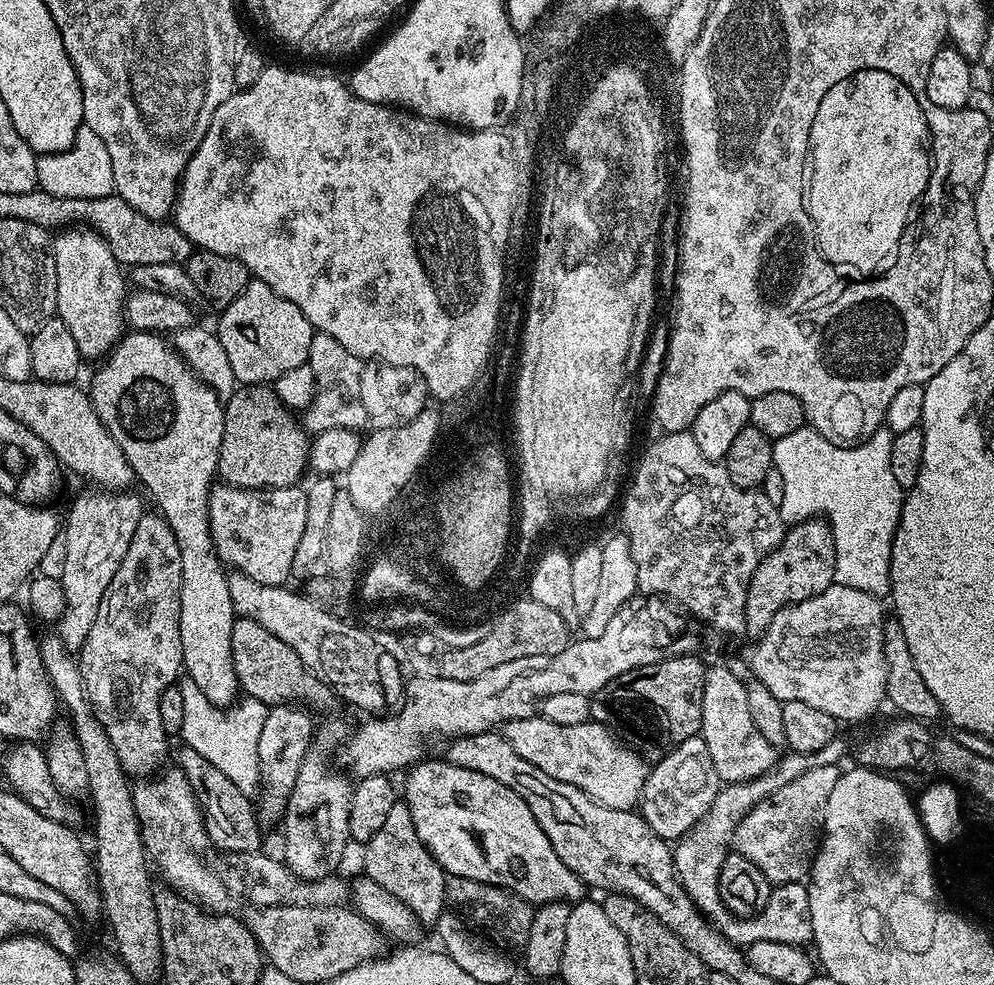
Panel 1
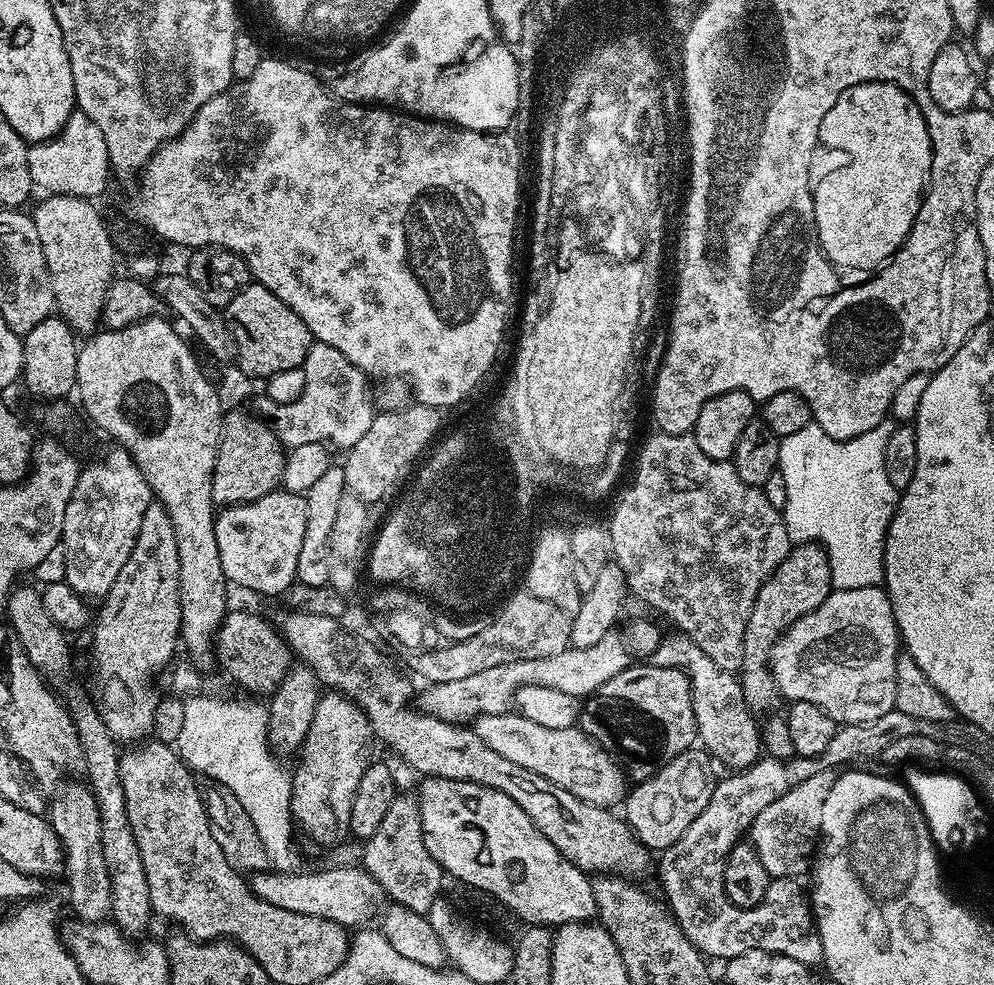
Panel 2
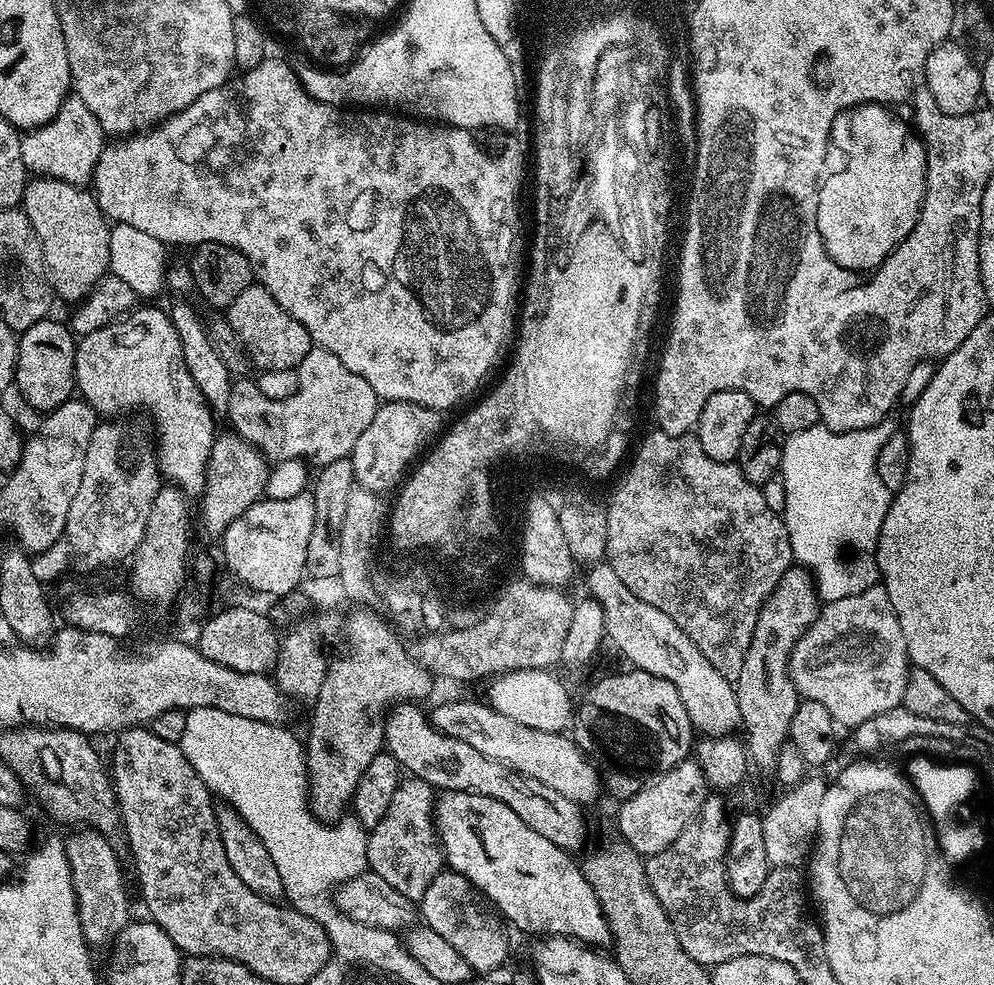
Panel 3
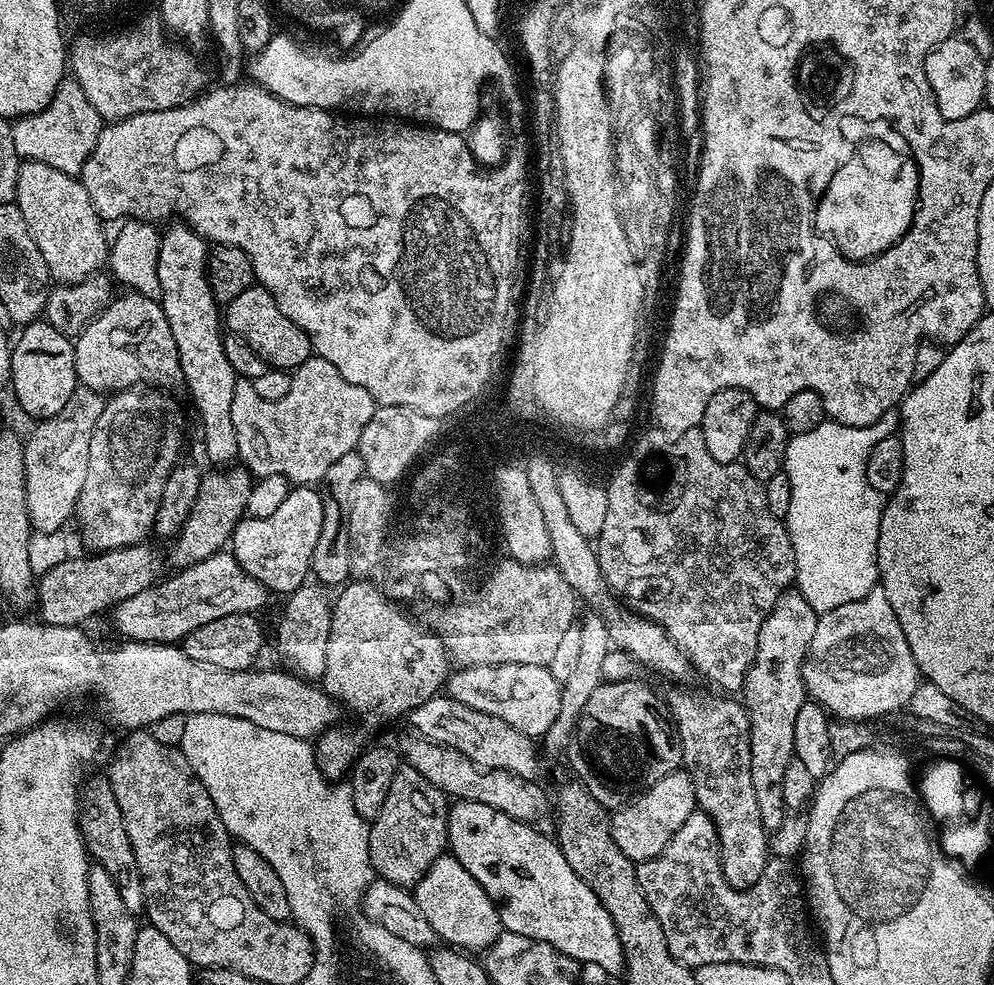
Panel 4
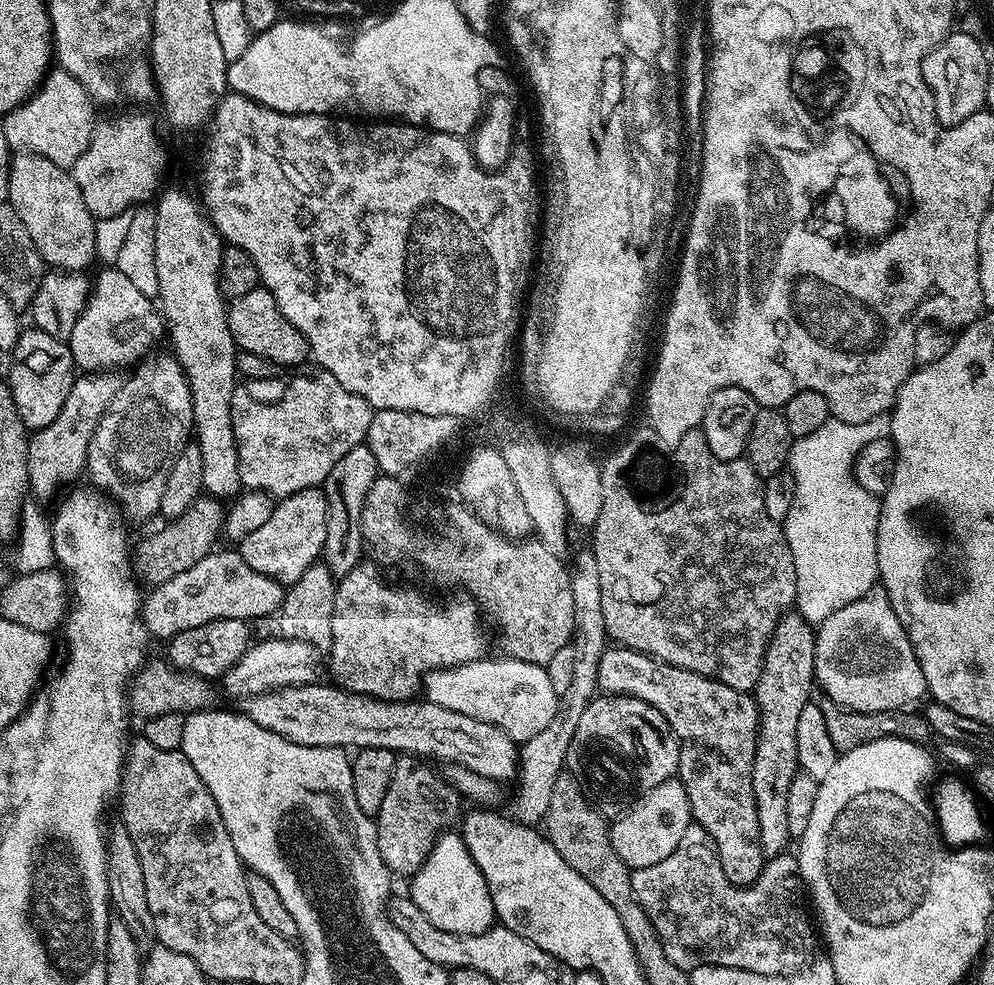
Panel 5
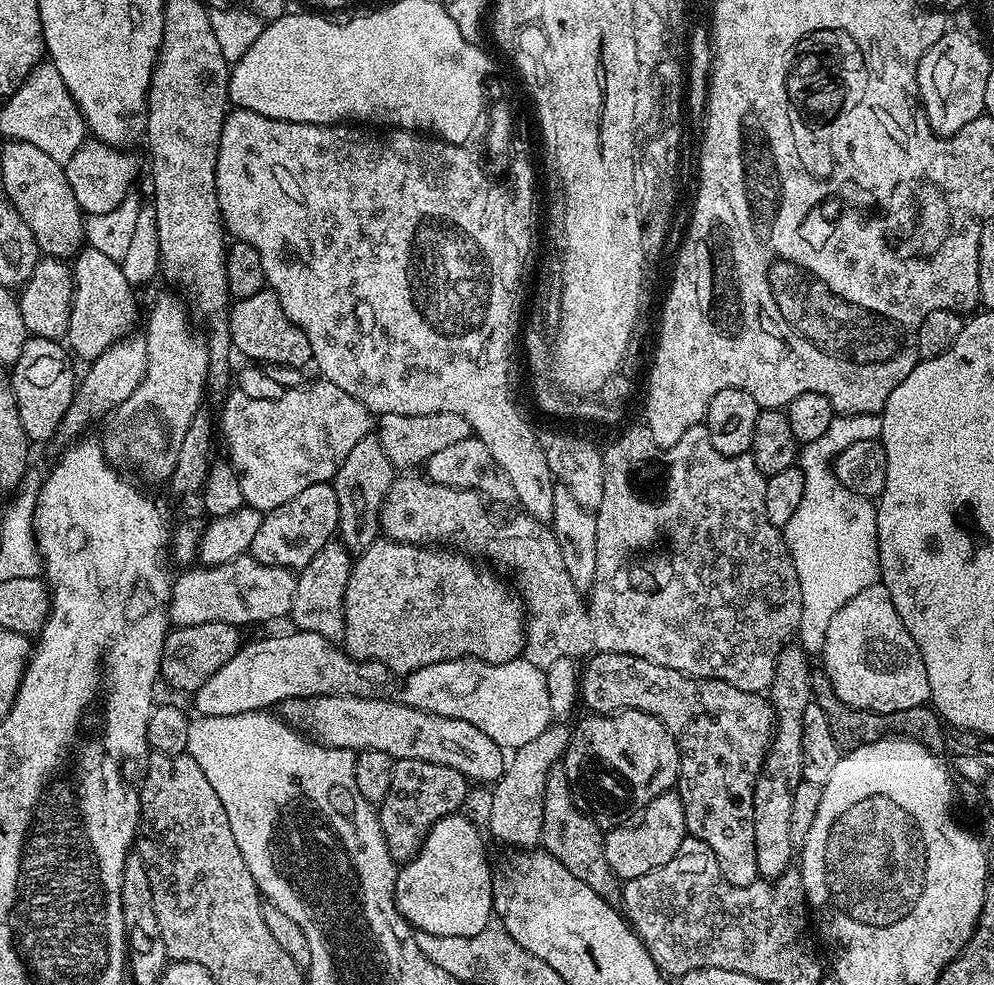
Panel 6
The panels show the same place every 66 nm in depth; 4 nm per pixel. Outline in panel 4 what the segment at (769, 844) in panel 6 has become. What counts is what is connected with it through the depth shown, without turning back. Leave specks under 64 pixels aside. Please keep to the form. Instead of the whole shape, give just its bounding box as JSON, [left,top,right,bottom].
[742,590,819,834]

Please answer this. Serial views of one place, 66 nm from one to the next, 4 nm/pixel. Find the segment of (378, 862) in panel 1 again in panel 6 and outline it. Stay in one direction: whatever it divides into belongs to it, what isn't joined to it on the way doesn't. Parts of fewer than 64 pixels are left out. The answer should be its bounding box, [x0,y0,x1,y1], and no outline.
[378,760,470,862]

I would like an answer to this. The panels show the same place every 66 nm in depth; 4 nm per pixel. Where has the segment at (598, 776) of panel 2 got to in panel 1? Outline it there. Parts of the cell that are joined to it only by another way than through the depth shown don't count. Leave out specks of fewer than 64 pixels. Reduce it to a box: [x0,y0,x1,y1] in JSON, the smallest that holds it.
[502,714,649,812]

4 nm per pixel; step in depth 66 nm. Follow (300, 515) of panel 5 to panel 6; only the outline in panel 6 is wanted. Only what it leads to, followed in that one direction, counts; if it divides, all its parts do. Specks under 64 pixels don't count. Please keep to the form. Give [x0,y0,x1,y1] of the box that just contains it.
[250,483,340,570]

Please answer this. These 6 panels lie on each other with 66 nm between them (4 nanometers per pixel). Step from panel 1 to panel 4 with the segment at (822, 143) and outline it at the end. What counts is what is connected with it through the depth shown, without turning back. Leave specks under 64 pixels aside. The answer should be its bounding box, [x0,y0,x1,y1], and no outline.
[820,148,920,262]

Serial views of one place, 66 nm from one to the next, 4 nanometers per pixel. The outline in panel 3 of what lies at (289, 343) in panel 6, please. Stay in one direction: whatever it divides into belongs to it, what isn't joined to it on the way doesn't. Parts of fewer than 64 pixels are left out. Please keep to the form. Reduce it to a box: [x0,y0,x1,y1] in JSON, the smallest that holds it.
[226,282,314,372]

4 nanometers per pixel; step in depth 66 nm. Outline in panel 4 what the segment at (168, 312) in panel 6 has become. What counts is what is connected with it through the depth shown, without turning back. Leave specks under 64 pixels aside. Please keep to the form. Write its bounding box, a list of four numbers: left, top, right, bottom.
[74,386,184,553]

